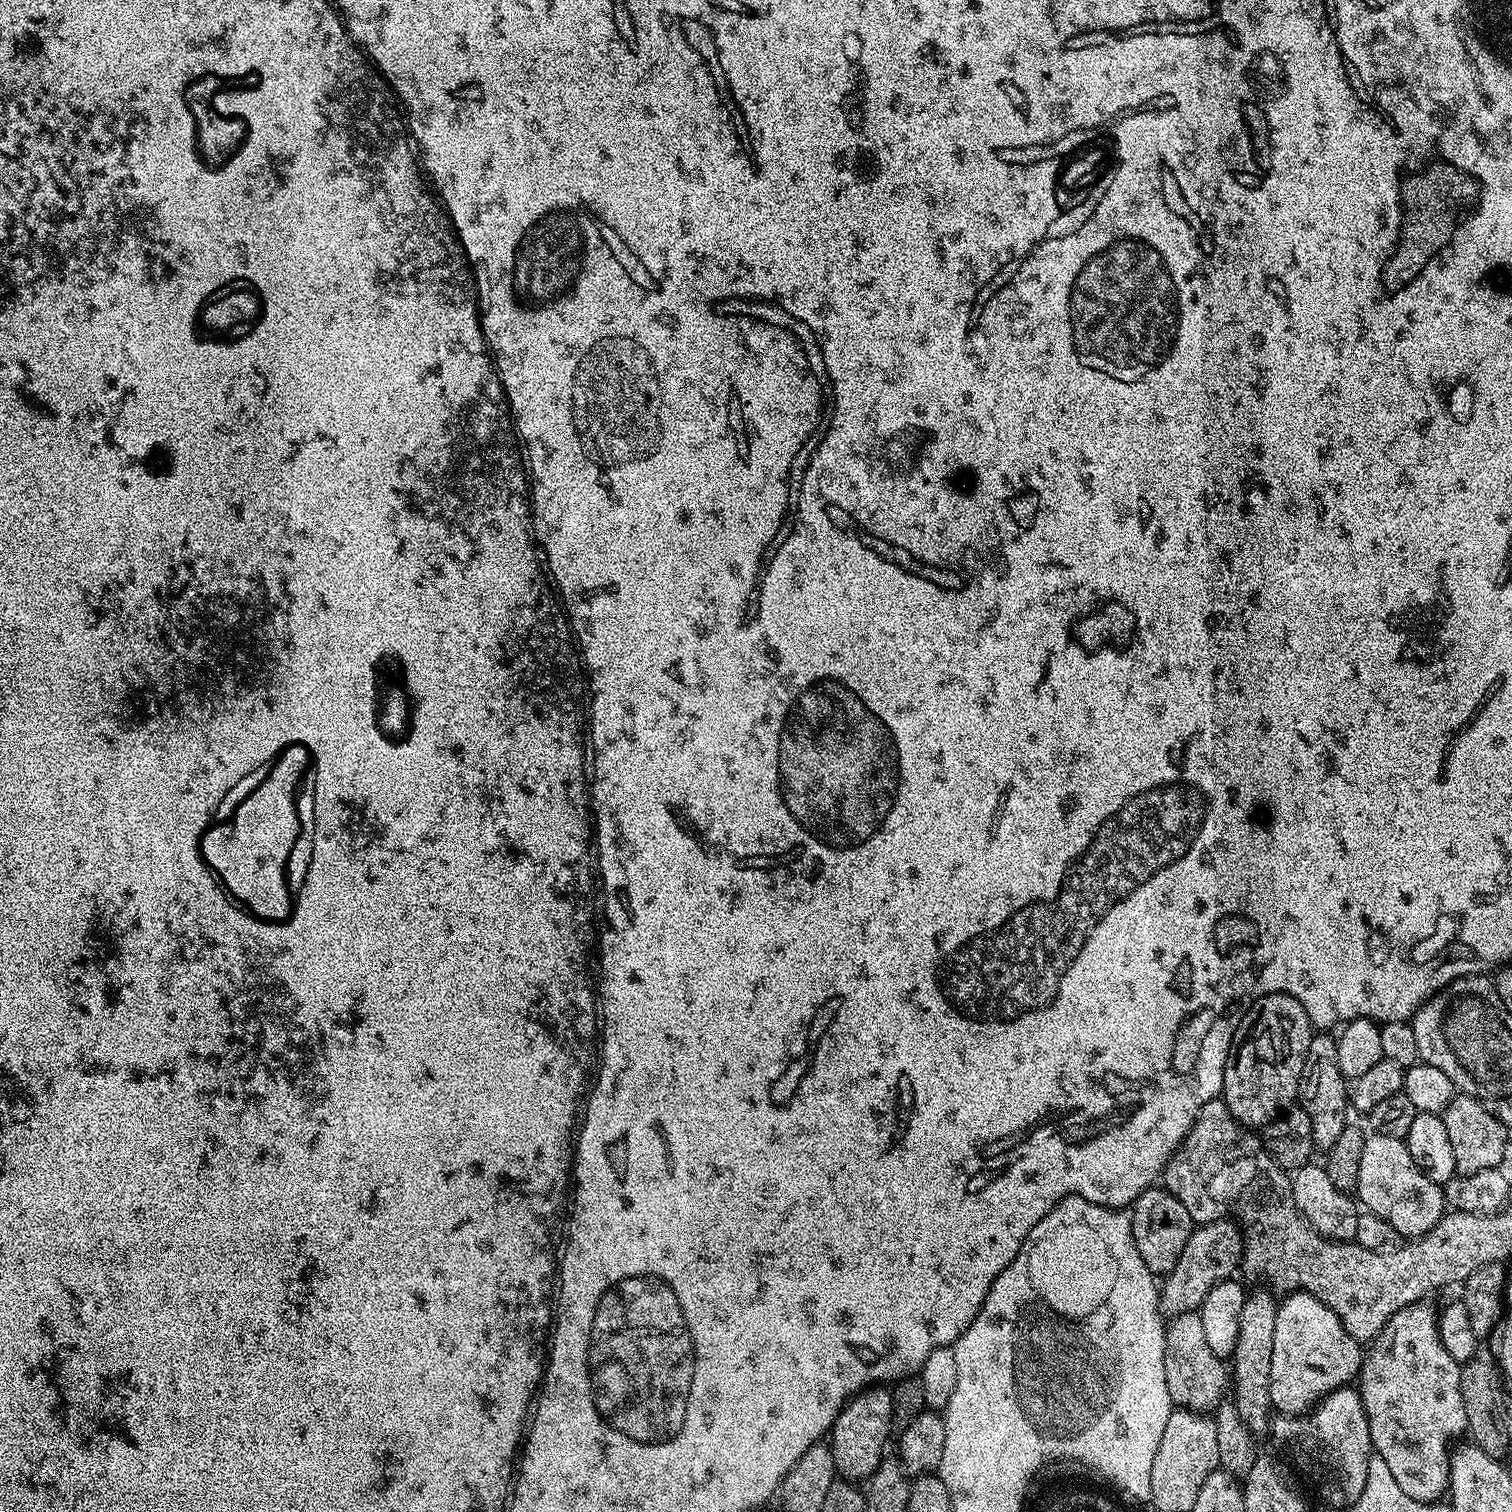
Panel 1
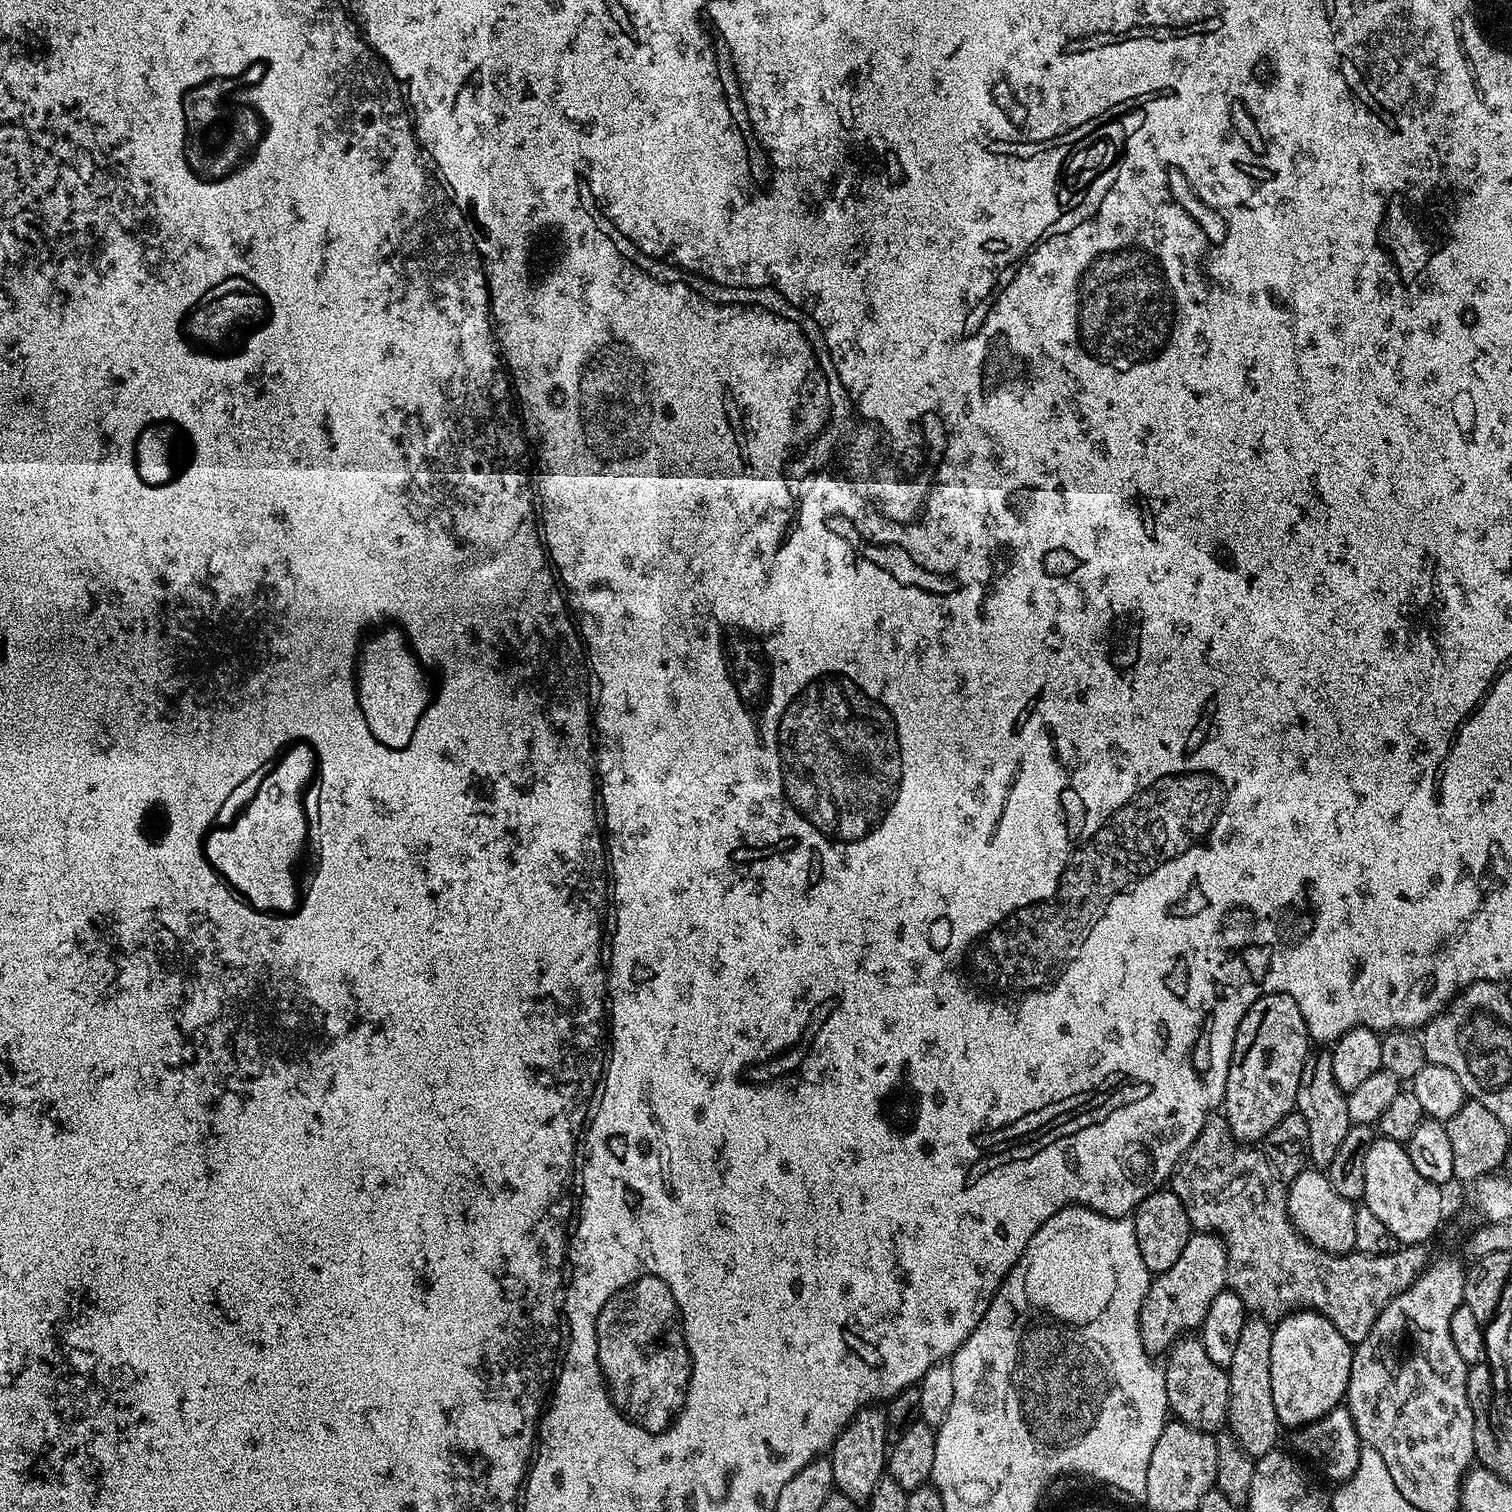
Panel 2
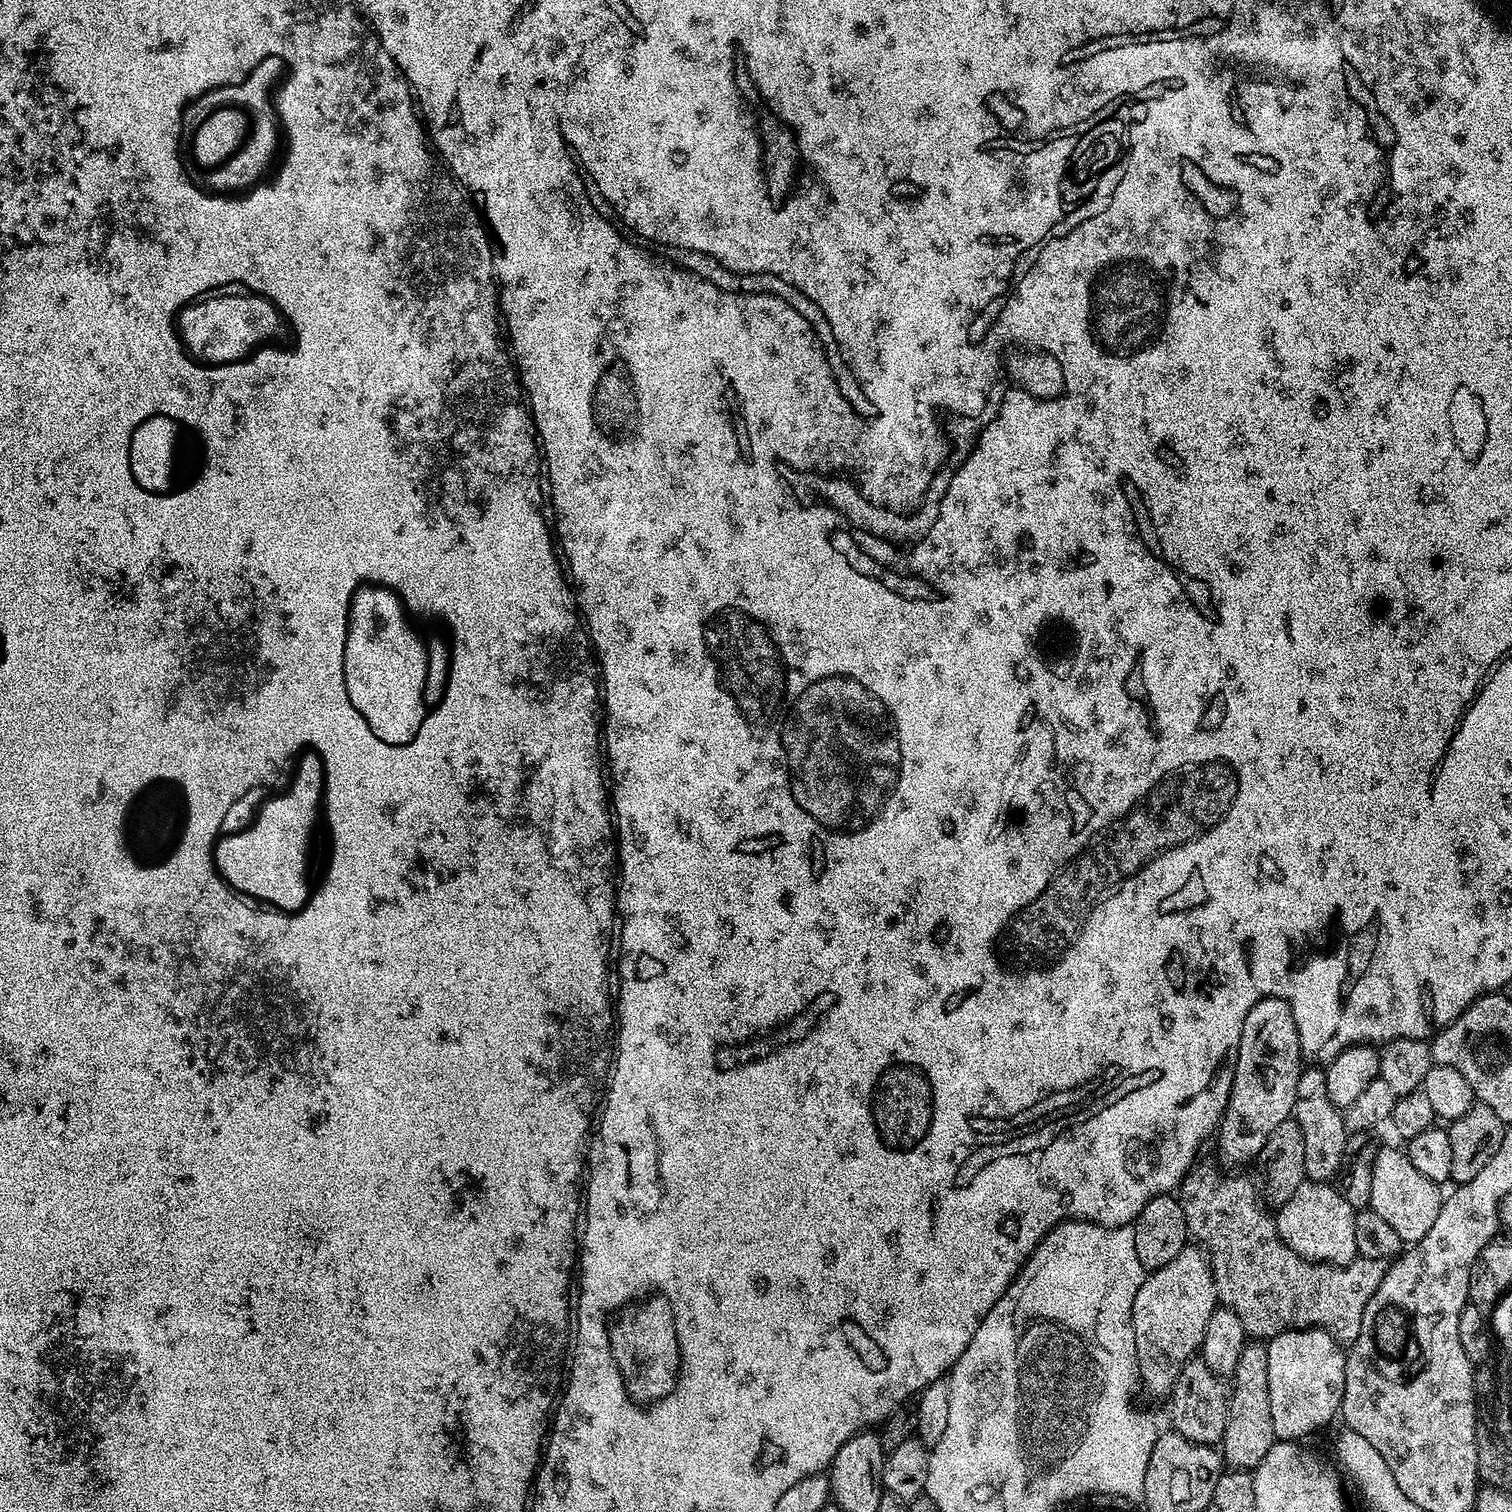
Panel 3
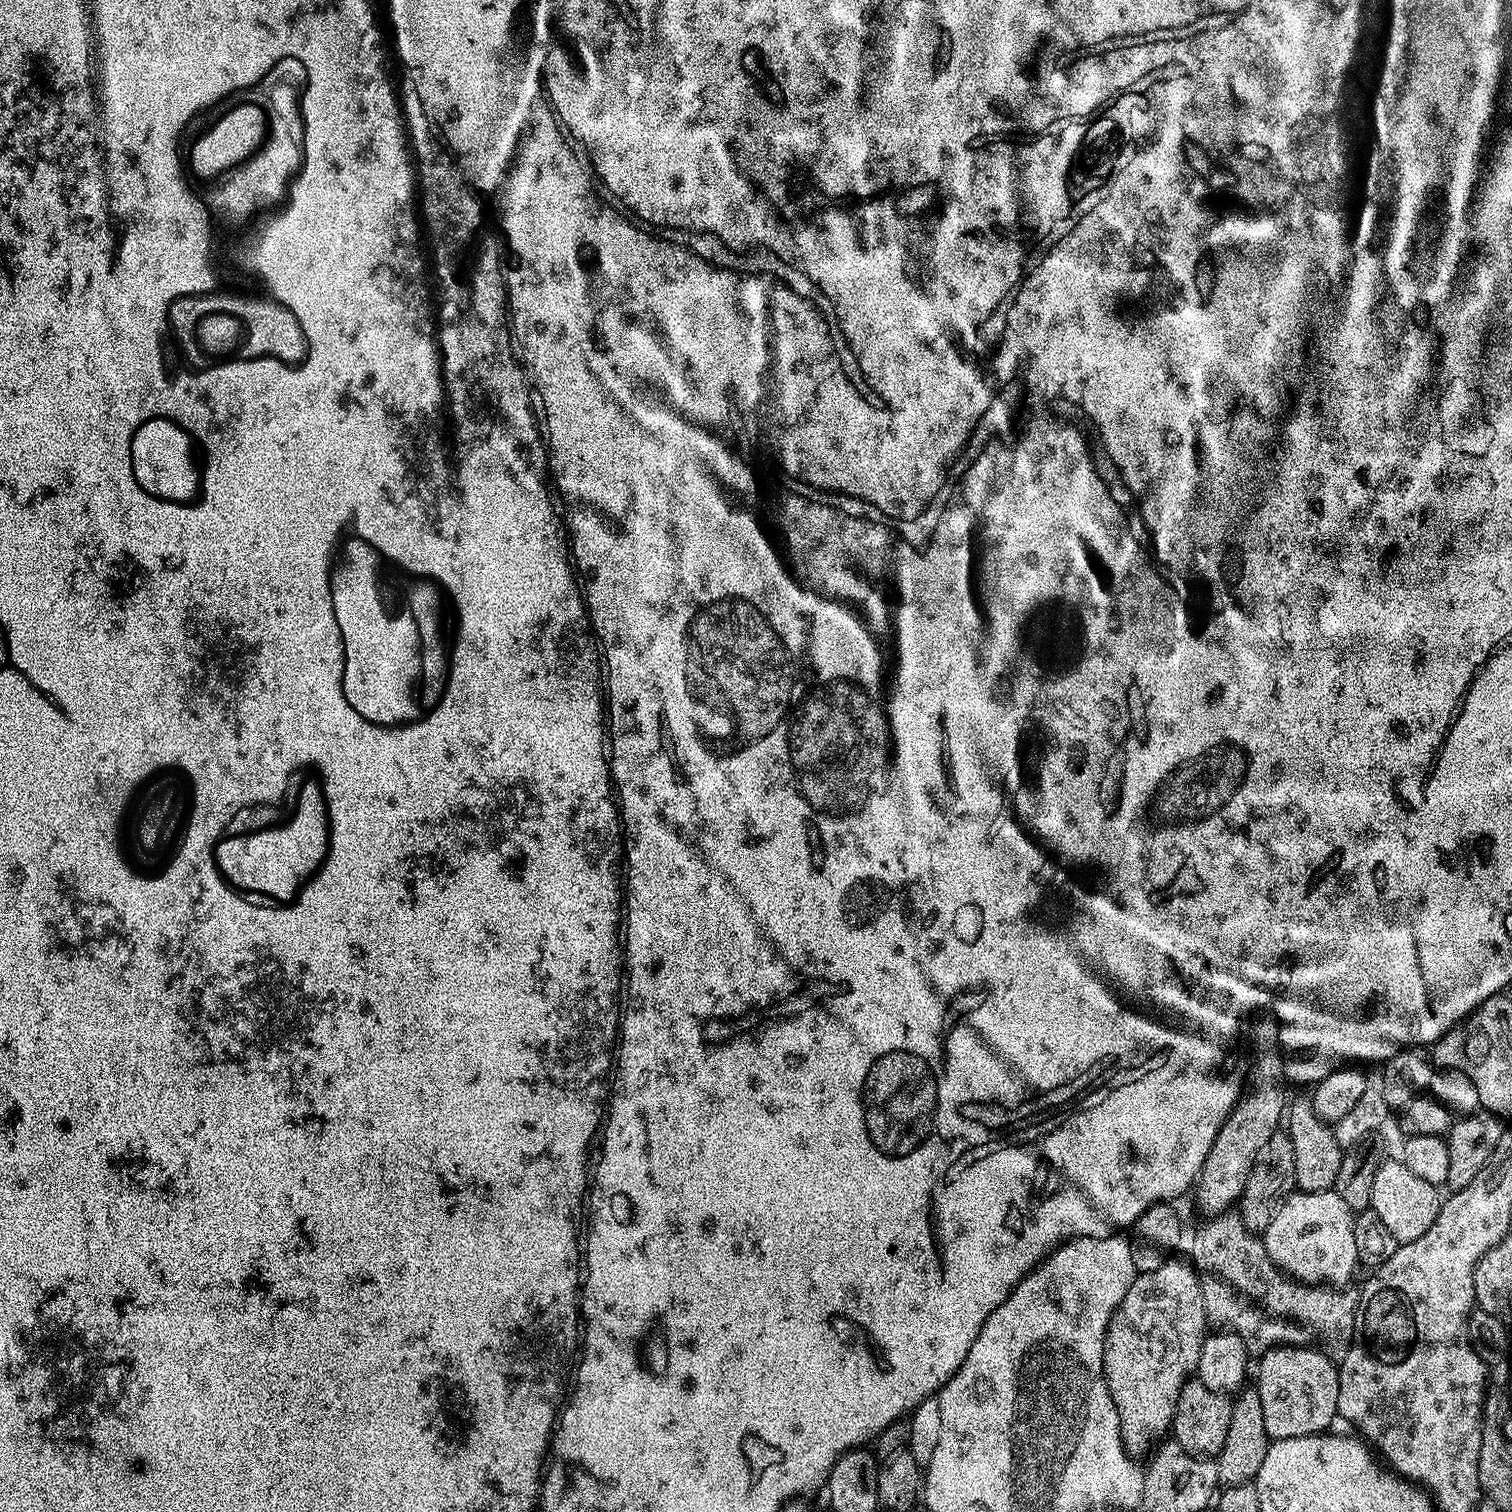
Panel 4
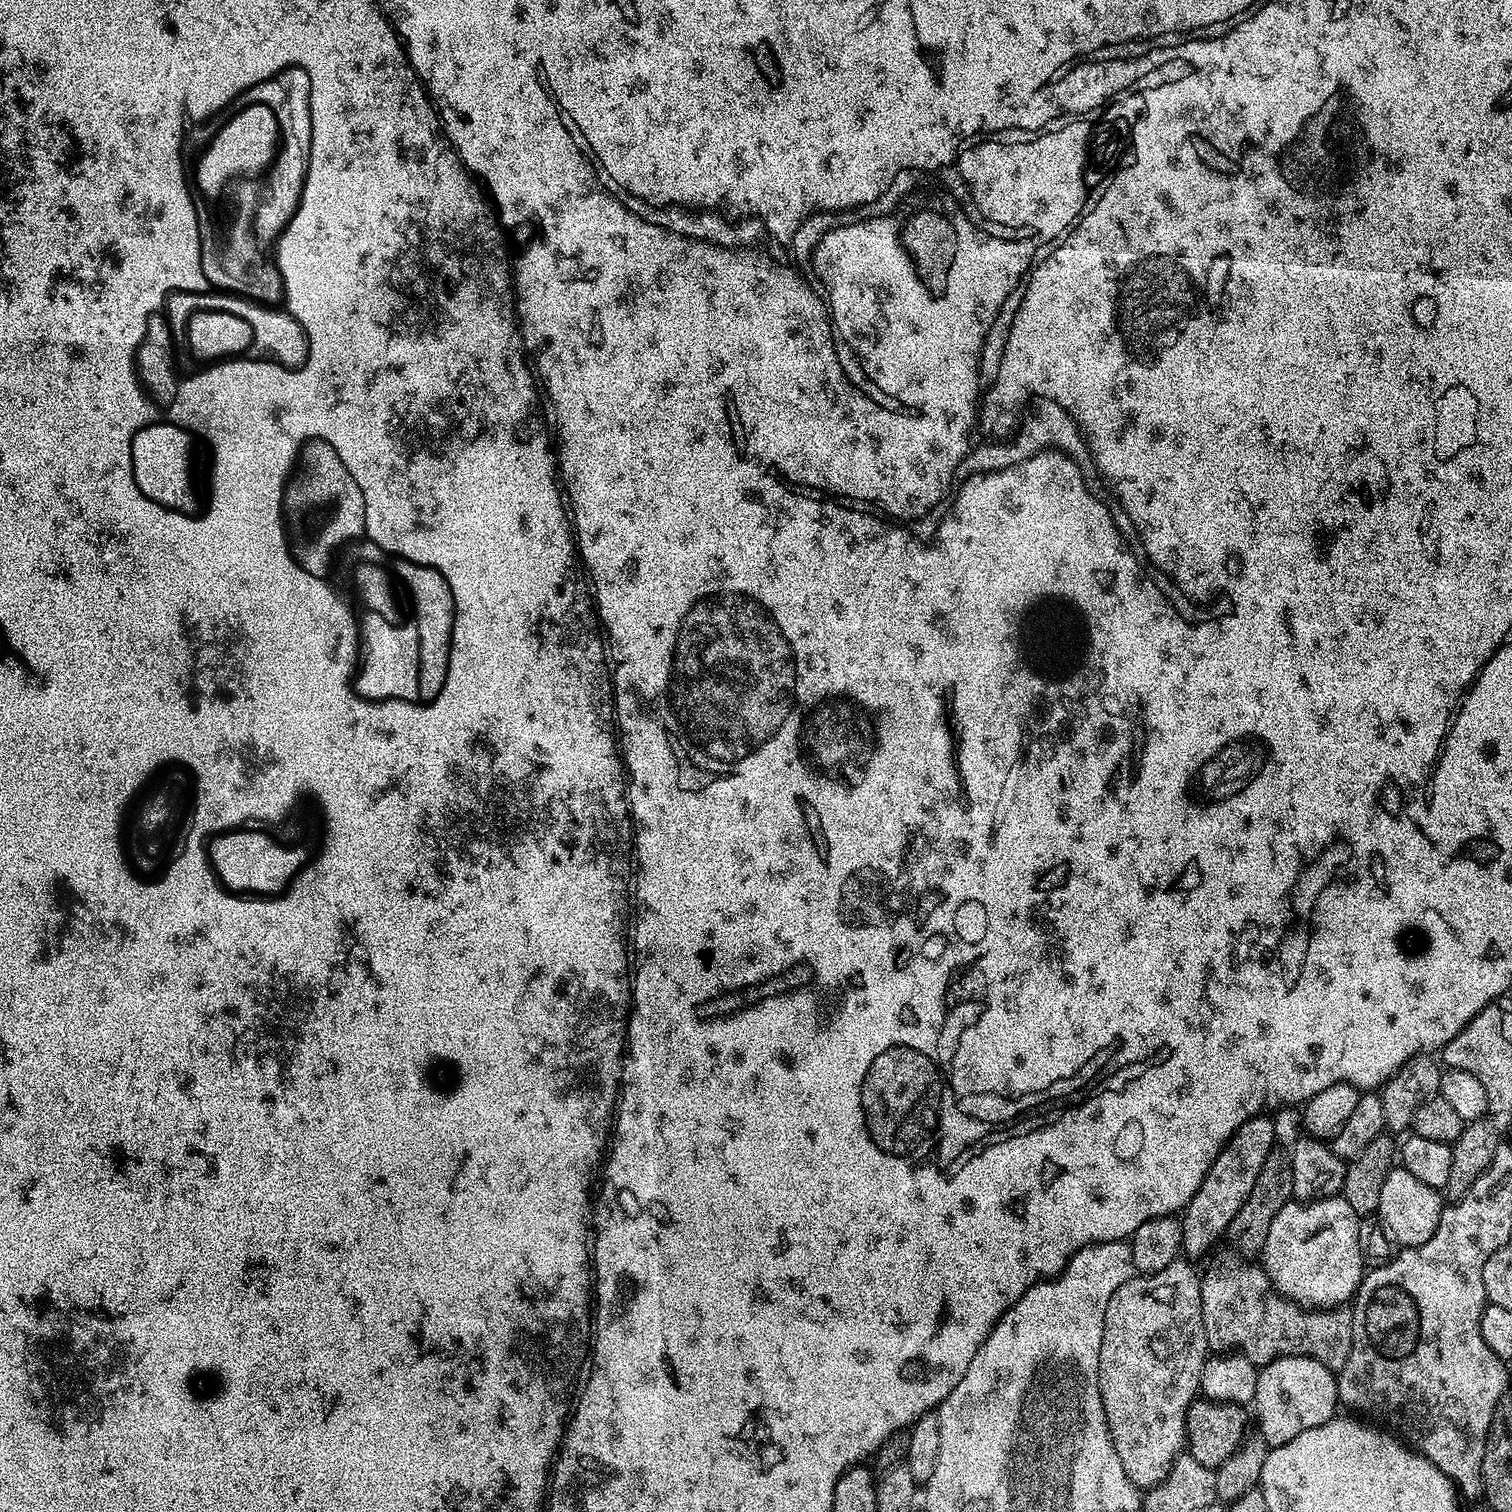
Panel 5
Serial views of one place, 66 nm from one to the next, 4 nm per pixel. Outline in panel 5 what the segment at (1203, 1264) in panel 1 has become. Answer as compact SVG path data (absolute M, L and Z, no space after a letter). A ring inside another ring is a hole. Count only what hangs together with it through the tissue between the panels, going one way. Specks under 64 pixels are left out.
M1177 1258L1166 1266L1166 1270L1158 1270L1154 1274L1145 1276L1143 1274L1133 1274L1110 1298L1110 1306L1106 1310L1104 1319L1104 1333L1100 1339L1100 1397L1102 1406L1106 1414L1106 1422L1110 1430L1110 1438L1114 1442L1114 1450L1126 1470L1126 1474L1136 1483L1137 1488L1147 1490L1153 1488L1166 1476L1176 1457L1181 1455L1186 1444L1184 1431L1186 1430L1186 1414L1192 1401L1197 1399L1200 1391L1200 1379L1202 1378L1202 1366L1210 1355L1208 1339L1202 1326L1202 1298L1200 1297L1200 1276L1195 1272L1189 1261L1184 1258Z

